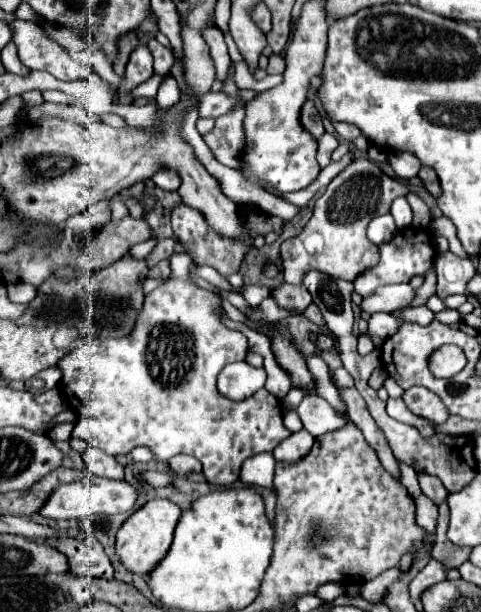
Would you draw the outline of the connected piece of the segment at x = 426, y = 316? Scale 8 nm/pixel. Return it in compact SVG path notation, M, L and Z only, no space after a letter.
M426 305L414 307L414 309L398 309L398 311L394 311L392 315L402 317L402 319L406 319L406 321L422 323L422 325L428 325L428 323L432 323L432 319L434 319L434 313L432 313Z

